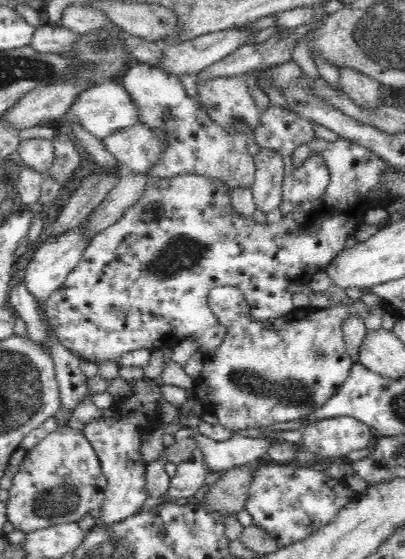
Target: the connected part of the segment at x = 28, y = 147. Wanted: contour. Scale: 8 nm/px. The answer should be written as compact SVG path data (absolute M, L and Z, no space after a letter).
M26 138L18 144L16 153L24 167L46 174L54 159L53 142L44 138Z

